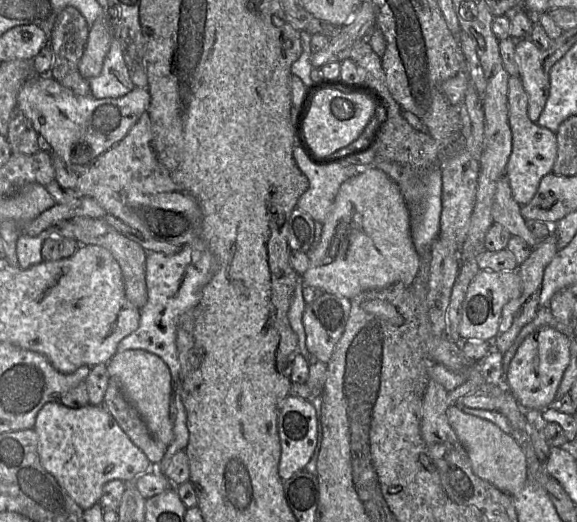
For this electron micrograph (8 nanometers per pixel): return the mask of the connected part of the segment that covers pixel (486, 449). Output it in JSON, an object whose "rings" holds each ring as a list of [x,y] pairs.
{"rings":[[[456,405],[449,406],[447,418],[465,447],[473,472],[477,476],[509,495],[516,495],[524,488],[528,480],[527,459],[525,452],[511,434],[503,432],[490,421],[463,412]]]}

